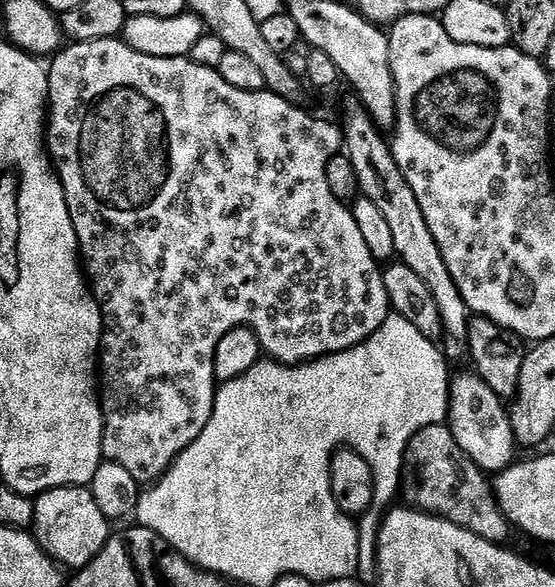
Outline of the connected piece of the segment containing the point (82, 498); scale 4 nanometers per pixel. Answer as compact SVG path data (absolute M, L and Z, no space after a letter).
M60 486L45 494L36 495L31 530L38 544L54 562L65 568L80 568L105 547L105 541L111 533L111 522L99 510L89 488Z

